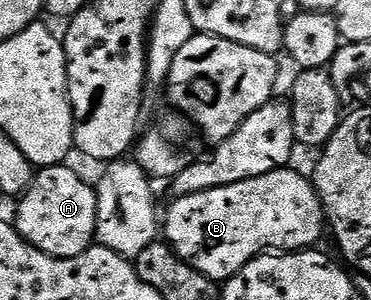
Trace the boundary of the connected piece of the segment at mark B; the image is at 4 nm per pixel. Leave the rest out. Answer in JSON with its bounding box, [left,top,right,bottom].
[165,167,325,283]

